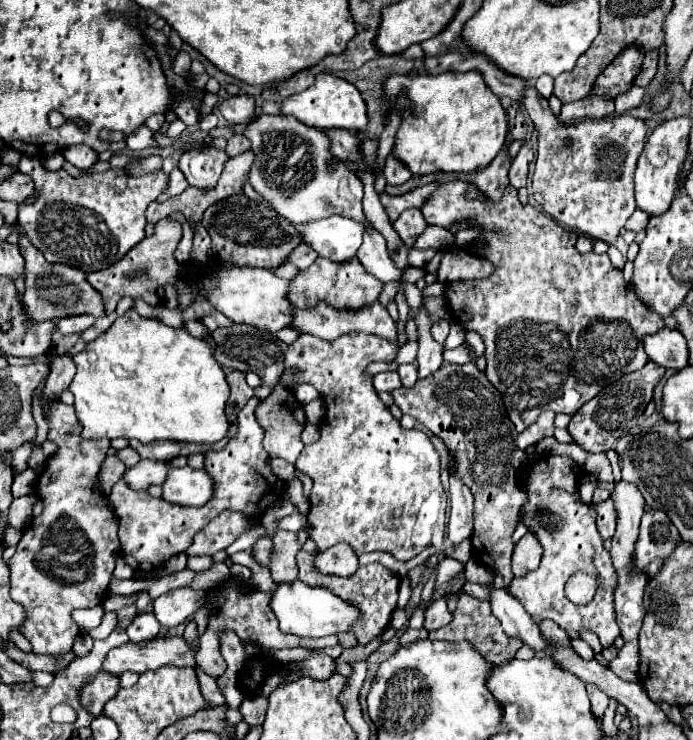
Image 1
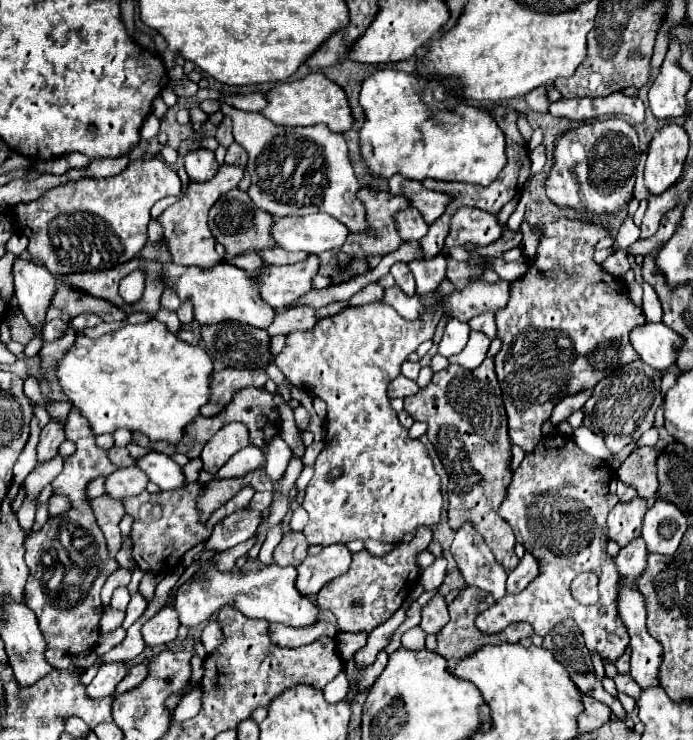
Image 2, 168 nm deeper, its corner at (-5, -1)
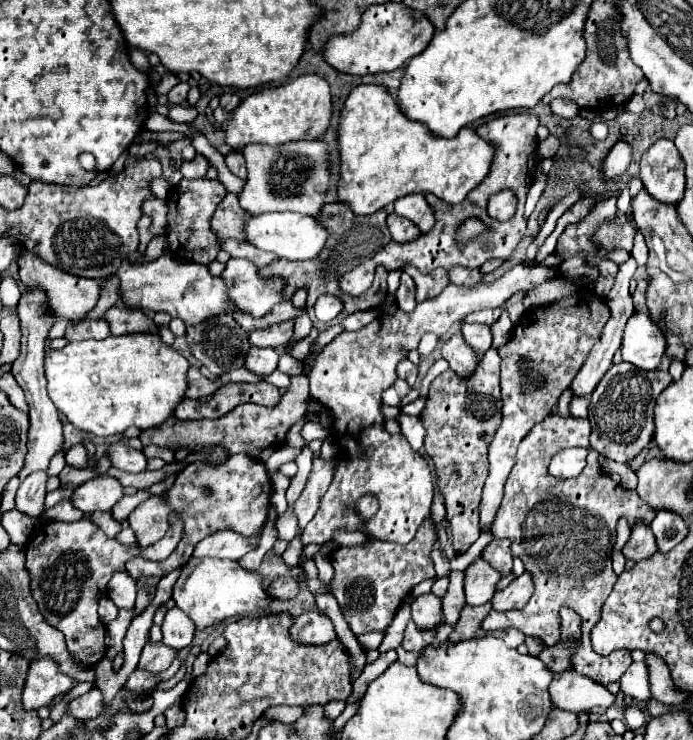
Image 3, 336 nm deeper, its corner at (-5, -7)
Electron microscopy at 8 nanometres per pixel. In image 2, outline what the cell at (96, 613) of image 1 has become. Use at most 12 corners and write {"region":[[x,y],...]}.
{"region":[[121,586],[113,592],[111,606],[113,610],[127,608],[129,592]]}

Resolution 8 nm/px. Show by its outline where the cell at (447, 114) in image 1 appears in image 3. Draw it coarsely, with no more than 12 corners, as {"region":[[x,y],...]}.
{"region":[[385,88],[337,128],[337,202],[373,214],[419,192],[461,202],[493,146],[441,138]]}

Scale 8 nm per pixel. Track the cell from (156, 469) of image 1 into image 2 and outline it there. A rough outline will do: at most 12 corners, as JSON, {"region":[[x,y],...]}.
{"region":[[135,466],[117,468],[105,480],[111,498],[145,492],[149,476]]}

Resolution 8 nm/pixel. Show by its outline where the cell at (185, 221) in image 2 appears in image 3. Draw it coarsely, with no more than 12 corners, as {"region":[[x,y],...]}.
{"region":[[187,180],[169,194],[169,252],[209,264],[219,246],[209,220],[227,194]]}

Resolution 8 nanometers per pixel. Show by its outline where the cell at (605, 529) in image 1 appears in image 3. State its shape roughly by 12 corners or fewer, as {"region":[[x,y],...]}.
{"region":[[649,526],[633,528],[623,556],[635,562],[657,552]]}

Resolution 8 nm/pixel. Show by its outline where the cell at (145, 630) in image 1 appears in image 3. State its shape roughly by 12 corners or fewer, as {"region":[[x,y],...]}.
{"region":[[171,608],[163,620],[163,642],[185,648],[195,626],[181,610]]}

